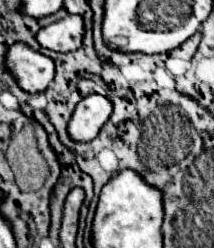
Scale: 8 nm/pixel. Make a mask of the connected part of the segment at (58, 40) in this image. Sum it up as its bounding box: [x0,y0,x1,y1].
[37,16,83,52]

